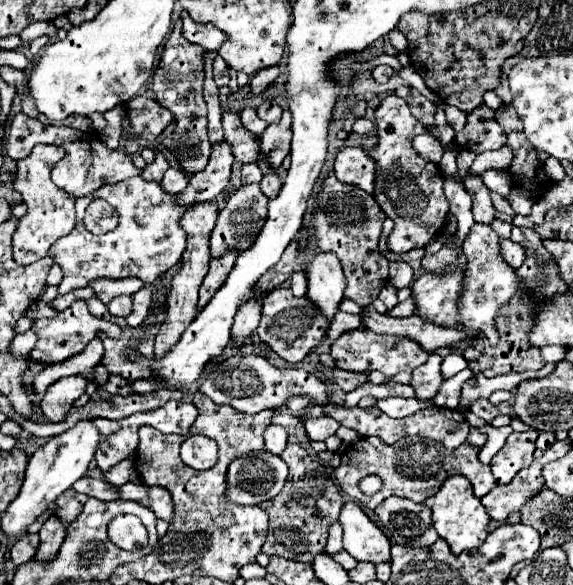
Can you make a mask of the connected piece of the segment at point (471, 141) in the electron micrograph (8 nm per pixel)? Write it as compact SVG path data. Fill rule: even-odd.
M479 106L471 114L467 114L467 126L455 136L455 144L477 154L485 150L499 150L505 144L505 132L495 122L493 110Z

